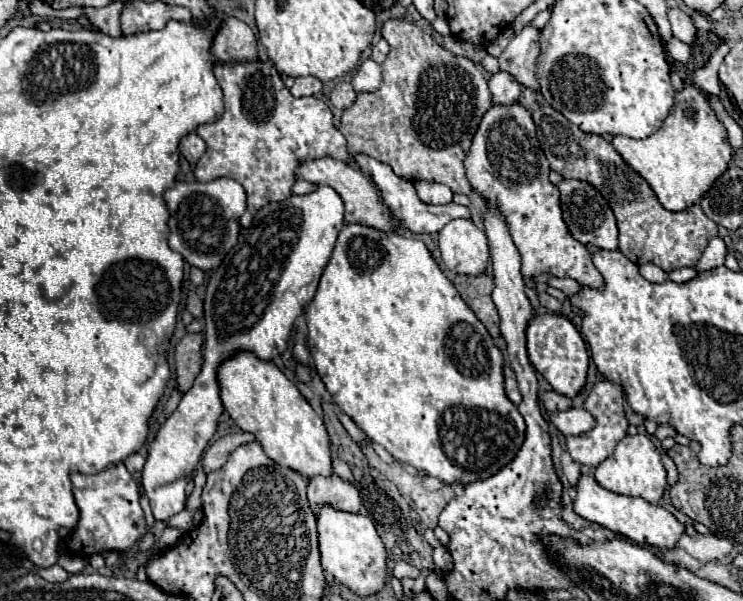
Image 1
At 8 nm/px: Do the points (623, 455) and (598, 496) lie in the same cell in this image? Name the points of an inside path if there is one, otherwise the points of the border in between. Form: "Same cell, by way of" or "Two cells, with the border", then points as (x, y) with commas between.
Two cells, with the border (592, 473), (596, 481), (604, 489), (608, 489), (608, 491), (613, 491), (620, 495), (642, 497), (648, 503), (658, 504)

